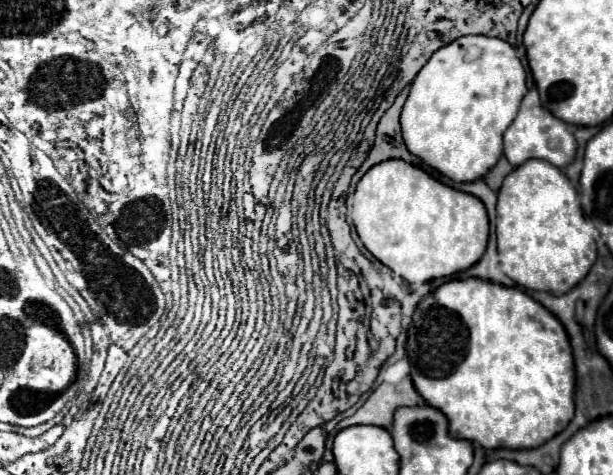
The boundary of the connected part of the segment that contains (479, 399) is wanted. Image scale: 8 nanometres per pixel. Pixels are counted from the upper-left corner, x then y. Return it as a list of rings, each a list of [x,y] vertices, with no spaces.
[[[453,279],[437,287],[433,293],[421,299],[413,313],[413,323],[407,329],[407,357],[411,361],[411,379],[417,387],[419,395],[425,403],[433,403],[447,419],[449,419],[449,433],[457,439],[475,441],[485,449],[531,449],[539,447],[557,433],[561,433],[569,421],[573,419],[575,405],[573,405],[573,389],[575,389],[575,367],[573,367],[573,353],[571,343],[565,327],[559,323],[557,317],[553,317],[545,307],[541,307],[537,301],[527,297],[523,291],[515,287],[503,287],[491,281],[483,279]]]

